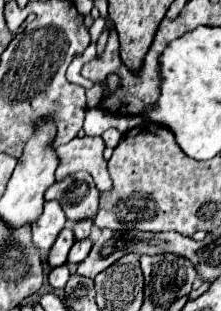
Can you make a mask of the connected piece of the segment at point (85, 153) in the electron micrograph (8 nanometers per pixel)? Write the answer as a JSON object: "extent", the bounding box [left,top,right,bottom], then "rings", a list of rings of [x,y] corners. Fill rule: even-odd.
{"extent":[55,137,109,191],"rings":[[[75,137],[67,145],[57,147],[59,153],[59,167],[55,177],[61,181],[69,173],[85,171],[93,177],[99,191],[109,189],[109,173],[107,173],[107,161],[103,159],[105,143],[101,137]]]}

